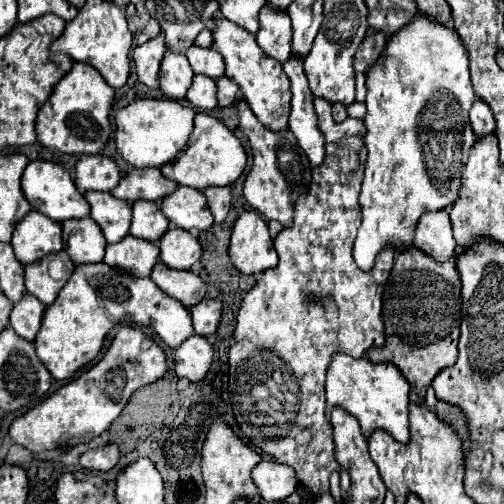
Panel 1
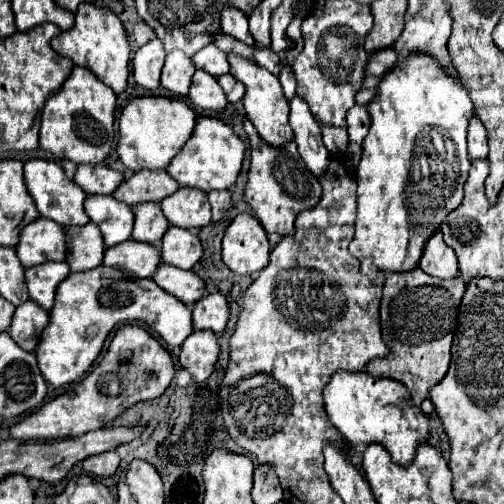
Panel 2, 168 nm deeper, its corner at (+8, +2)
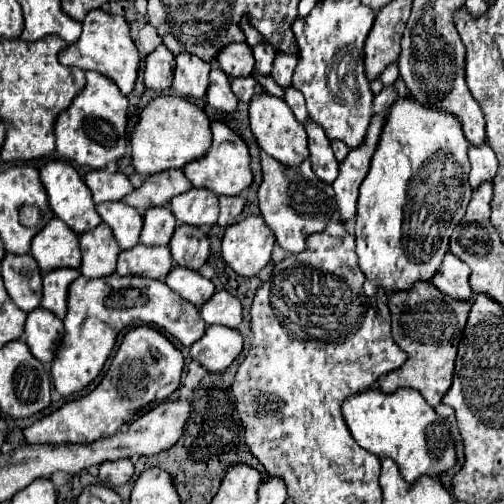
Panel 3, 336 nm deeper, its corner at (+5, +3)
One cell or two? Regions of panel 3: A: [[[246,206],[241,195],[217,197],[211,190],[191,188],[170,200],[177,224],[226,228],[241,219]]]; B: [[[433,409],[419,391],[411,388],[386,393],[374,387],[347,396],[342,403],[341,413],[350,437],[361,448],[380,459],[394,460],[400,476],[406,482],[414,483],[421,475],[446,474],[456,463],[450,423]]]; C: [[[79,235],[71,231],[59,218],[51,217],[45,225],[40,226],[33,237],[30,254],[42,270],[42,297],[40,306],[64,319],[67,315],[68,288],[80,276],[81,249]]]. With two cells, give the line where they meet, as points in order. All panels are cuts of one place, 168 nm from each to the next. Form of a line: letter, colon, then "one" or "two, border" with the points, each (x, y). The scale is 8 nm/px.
A: two, border (218, 197), (219, 211), (215, 222), (216, 225)
B: one
C: two, border (78, 269), (66, 266), (56, 267), (42, 273)

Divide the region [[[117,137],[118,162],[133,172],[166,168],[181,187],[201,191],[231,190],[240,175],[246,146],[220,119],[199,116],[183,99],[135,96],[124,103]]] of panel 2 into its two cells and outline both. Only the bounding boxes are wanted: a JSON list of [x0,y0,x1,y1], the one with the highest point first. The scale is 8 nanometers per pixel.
[[117,96,198,172],[166,116,246,191]]

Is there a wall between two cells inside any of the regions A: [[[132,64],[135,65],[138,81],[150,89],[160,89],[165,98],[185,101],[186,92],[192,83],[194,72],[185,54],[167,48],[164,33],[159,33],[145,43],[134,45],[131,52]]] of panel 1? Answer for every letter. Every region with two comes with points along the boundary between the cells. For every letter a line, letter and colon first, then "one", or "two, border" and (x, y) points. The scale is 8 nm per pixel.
A: two, border (167, 48), (163, 52), (159, 63), (157, 77), (159, 87)

